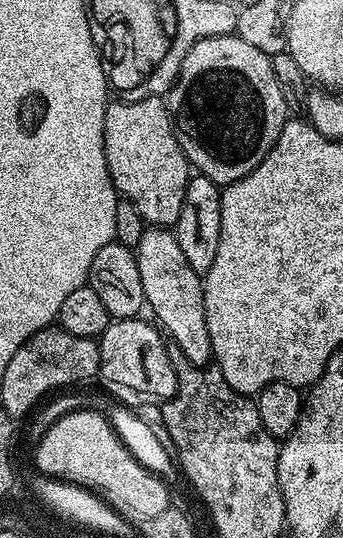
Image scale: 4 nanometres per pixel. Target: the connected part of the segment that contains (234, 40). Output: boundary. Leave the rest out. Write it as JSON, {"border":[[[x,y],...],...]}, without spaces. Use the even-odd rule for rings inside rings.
{"border":[[[236,34],[204,38],[188,50],[174,87],[168,93],[168,107],[174,133],[191,169],[219,186],[236,182],[256,170],[268,150],[272,150],[276,138],[280,138],[280,130],[284,130],[288,119],[286,96],[274,73],[271,57],[256,50],[256,46],[248,46],[248,42]]]}

